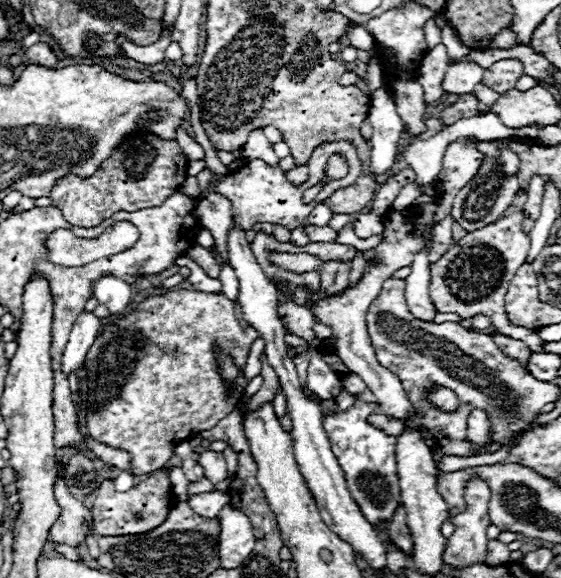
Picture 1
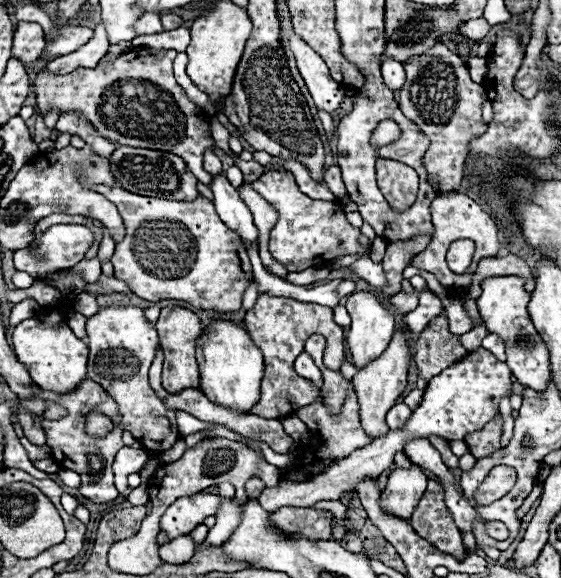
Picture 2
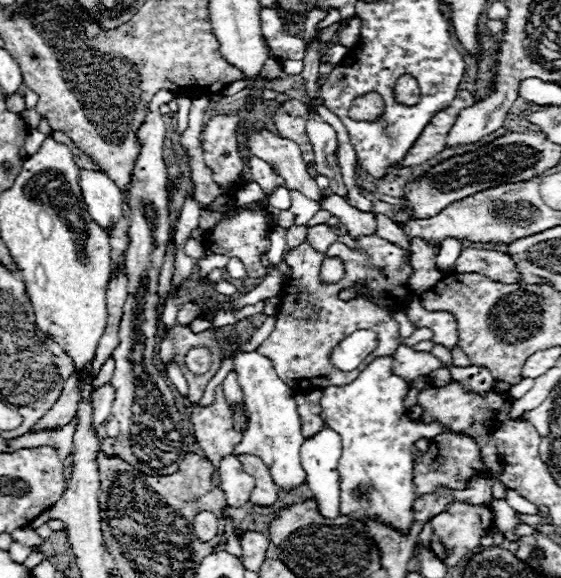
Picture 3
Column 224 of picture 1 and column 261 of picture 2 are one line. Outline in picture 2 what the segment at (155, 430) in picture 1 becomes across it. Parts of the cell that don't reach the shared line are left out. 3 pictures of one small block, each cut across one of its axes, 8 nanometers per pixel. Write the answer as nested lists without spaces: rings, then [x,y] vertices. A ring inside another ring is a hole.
[[[260,296],[254,308],[246,312],[244,327],[250,336],[252,336],[256,346],[262,350],[264,364],[266,364],[264,378],[262,378],[261,381],[260,400],[258,400],[258,404],[250,410],[252,414],[258,414],[258,416],[280,418],[280,416],[292,414],[292,412],[294,412],[296,408],[300,408],[300,406],[308,406],[308,404],[312,404],[312,402],[316,402],[316,400],[322,400],[320,390],[314,388],[312,382],[300,378],[300,376],[294,372],[294,360],[296,360],[296,356],[304,350],[304,342],[308,340],[308,336],[321,334],[326,338],[327,345],[329,345],[329,355],[324,355],[323,359],[325,359],[325,365],[328,369],[340,370],[340,364],[344,362],[347,356],[346,348],[344,355],[344,330],[332,320],[332,308],[330,308],[330,306],[312,304],[312,302],[298,302],[298,300],[294,300],[294,298],[282,298],[282,296]]]

